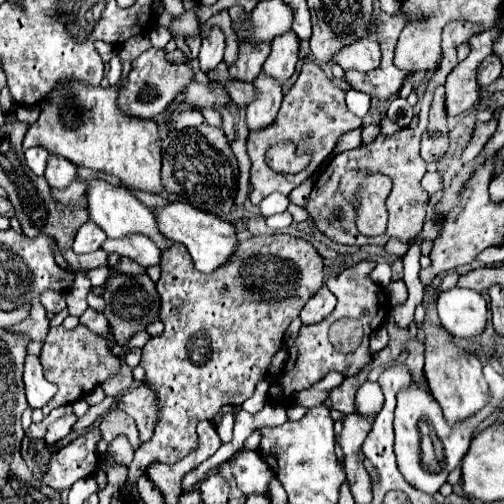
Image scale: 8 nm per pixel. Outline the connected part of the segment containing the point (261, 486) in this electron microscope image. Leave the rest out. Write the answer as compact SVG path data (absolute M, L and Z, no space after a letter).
M241 448L239 452L235 452L227 462L231 460L233 460L231 470L241 492L245 496L263 494L269 498L269 482L273 480L273 472L269 472L269 466L265 464L265 460L261 460L257 452L247 448Z

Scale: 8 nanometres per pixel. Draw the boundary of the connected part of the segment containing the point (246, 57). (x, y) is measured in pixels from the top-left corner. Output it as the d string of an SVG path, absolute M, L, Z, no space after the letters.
M269 42L257 44L257 46L241 44L239 60L233 66L229 66L229 74L237 76L237 80L243 80L243 82L255 80L257 72L261 72L261 68L263 68L265 58L269 56L269 46L271 46Z

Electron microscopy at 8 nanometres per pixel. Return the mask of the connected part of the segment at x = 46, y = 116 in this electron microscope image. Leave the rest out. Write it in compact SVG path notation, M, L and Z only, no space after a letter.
M73 82L51 92L41 104L41 116L29 126L23 148L43 146L51 154L65 156L77 166L87 166L119 178L129 190L159 194L161 184L161 140L153 120L133 120L117 112L117 88L89 88Z

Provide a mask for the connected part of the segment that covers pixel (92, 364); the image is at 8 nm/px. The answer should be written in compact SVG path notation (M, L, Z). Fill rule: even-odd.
M79 324L75 330L65 330L63 326L55 326L49 330L47 340L41 348L41 366L43 366L45 378L59 386L59 392L53 398L53 404L49 404L49 408L53 410L57 406L75 402L77 398L89 394L97 384L103 384L109 376L119 372L121 360L111 354L105 338L97 336L87 326Z

